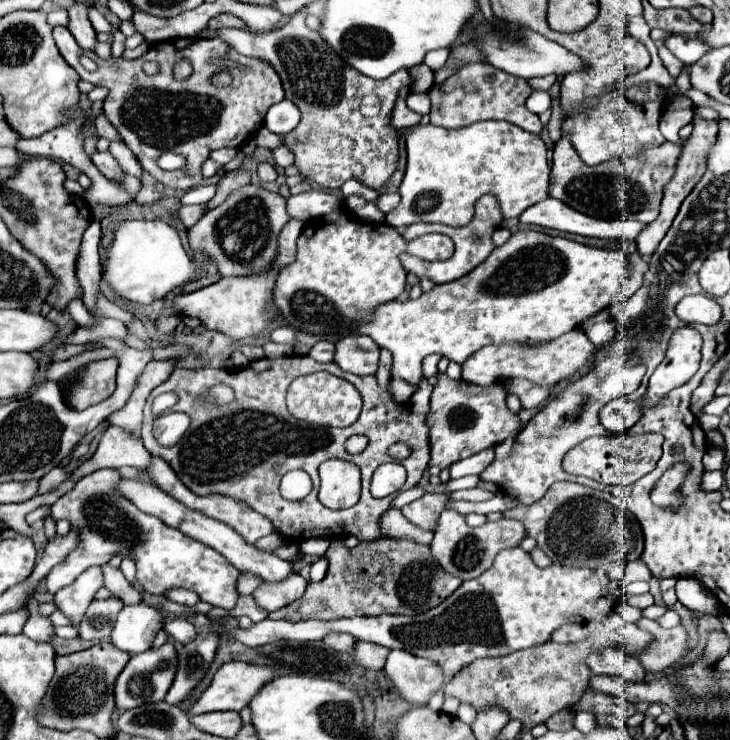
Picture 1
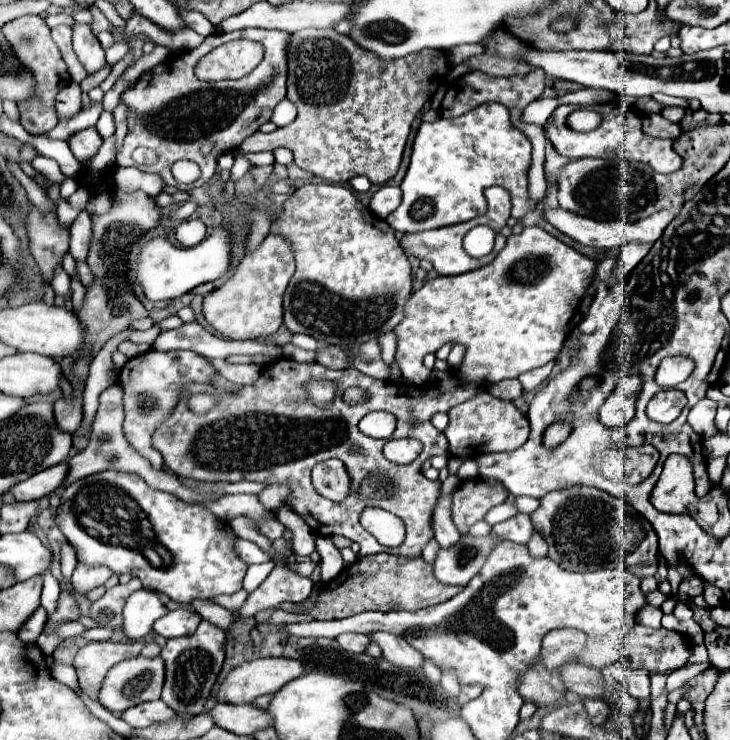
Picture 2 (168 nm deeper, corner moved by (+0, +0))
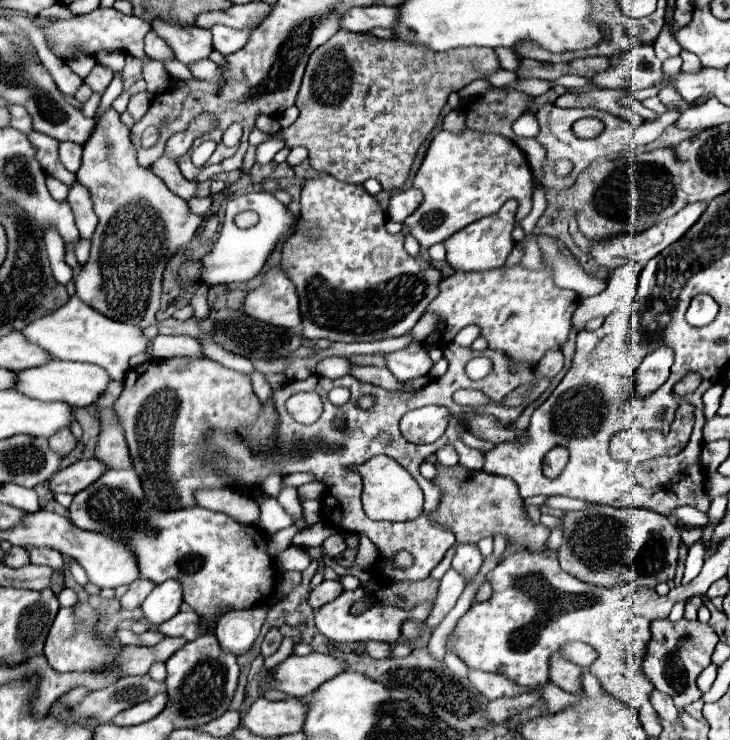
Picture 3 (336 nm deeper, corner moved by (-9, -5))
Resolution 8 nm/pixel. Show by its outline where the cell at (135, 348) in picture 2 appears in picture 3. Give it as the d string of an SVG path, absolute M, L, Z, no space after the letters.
M76 294L70 298L70 302L66 306L58 308L58 312L38 318L34 324L28 324L28 328L24 328L20 332L30 342L36 342L42 348L46 348L54 358L98 364L98 366L106 368L106 372L110 372L110 376L114 380L124 380L124 374L130 368L130 364L128 364L130 358L146 352L148 344L150 344L150 338L144 336L142 328L138 328L134 324L110 320L108 316L104 316L104 314L96 312L94 308L90 308L88 304L84 304Z

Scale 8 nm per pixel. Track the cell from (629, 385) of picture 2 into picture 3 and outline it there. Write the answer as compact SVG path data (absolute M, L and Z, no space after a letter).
M660 346L650 356L646 356L646 360L642 362L638 376L636 376L634 394L642 398L642 396L648 396L650 392L654 392L654 388L662 386L668 380L672 362L674 362L674 352L670 346L668 348Z

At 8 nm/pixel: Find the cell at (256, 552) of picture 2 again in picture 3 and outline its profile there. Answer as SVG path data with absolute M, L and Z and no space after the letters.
M290 526L290 528L284 528L284 530L276 532L276 536L272 536L272 542L268 544L270 556L276 558L282 550L286 550L292 544L292 538L294 538L296 532L298 532L298 526Z

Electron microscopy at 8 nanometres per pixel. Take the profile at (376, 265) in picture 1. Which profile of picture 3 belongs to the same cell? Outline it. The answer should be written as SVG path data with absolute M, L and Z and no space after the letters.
M330 174L312 176L302 186L300 218L302 228L322 228L318 242L308 242L302 234L296 234L290 236L282 248L282 270L290 280L294 280L298 290L302 334L306 338L328 338L330 342L372 342L402 336L414 328L428 304L438 296L442 272L430 268L430 262L426 262L422 256L410 256L402 246L402 234L388 234L384 230L384 210L376 198L364 190L364 186L344 184Z

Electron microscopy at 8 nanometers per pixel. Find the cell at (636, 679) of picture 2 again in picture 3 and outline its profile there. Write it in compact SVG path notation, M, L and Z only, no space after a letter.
M654 690L652 696L650 696L650 702L652 702L654 710L660 714L662 720L668 720L670 724L680 724L680 720L678 720L680 712L678 712L678 708L674 706L674 702L670 700L670 696L666 696L664 692Z

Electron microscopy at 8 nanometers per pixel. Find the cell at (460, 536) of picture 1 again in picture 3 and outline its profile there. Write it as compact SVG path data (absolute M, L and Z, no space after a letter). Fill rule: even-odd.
M452 568L444 574L444 578L440 580L440 590L436 596L430 616L426 618L426 626L428 628L436 628L445 616L456 606L456 600L460 598L462 590L464 590L466 582L462 580L462 576L458 576L458 572L454 572ZM444 614L444 616L442 616Z

